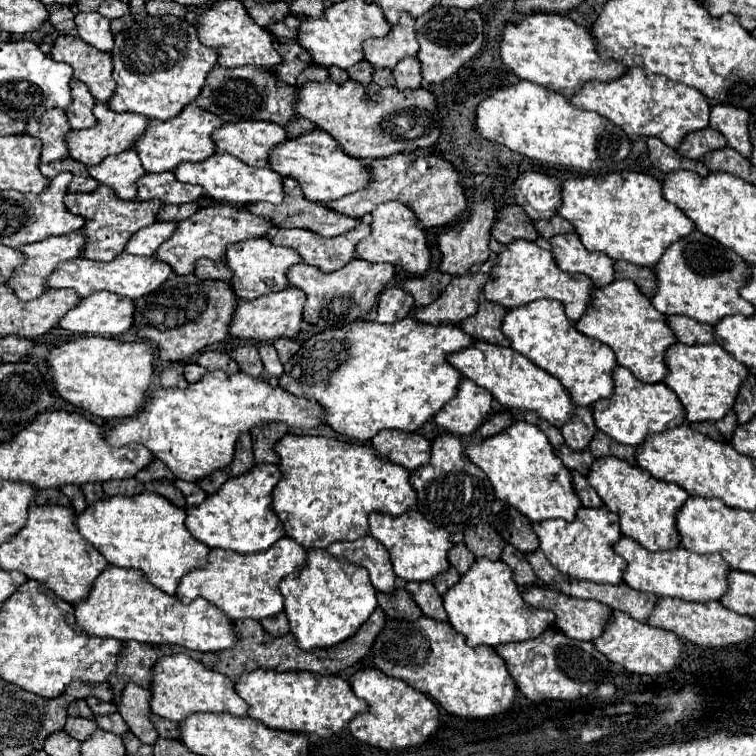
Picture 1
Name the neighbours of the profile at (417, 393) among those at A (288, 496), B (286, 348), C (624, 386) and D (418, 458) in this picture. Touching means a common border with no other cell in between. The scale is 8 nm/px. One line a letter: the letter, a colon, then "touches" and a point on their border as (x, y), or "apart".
A: touches (355, 439)
B: touches (294, 354)
C: apart
D: touches (394, 429)

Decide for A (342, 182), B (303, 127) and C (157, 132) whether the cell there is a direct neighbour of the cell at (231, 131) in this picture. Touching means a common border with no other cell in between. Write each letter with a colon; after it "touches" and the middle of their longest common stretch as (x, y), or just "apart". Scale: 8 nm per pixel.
A: touches (273, 149)
B: touches (286, 131)
C: touches (213, 137)

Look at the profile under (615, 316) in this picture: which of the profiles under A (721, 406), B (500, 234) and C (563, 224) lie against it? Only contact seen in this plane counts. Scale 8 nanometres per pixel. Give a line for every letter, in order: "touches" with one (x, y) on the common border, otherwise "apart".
A: touches (665, 360)
B: apart
C: apart

